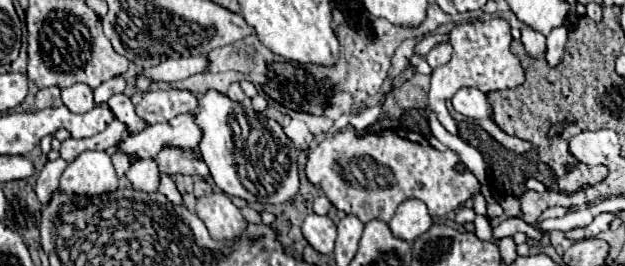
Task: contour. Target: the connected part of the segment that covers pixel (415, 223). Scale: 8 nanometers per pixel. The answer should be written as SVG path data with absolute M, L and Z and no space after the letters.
M407 199L397 207L395 217L389 221L389 227L395 237L405 241L415 241L419 235L429 231L433 217L427 211L427 205L421 199Z

